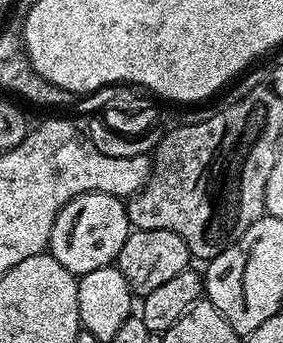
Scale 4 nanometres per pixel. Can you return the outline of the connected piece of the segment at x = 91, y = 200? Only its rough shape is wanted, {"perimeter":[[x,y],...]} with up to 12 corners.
{"perimeter":[[81,193],[49,254],[76,277],[118,260],[132,230],[120,196]]}

